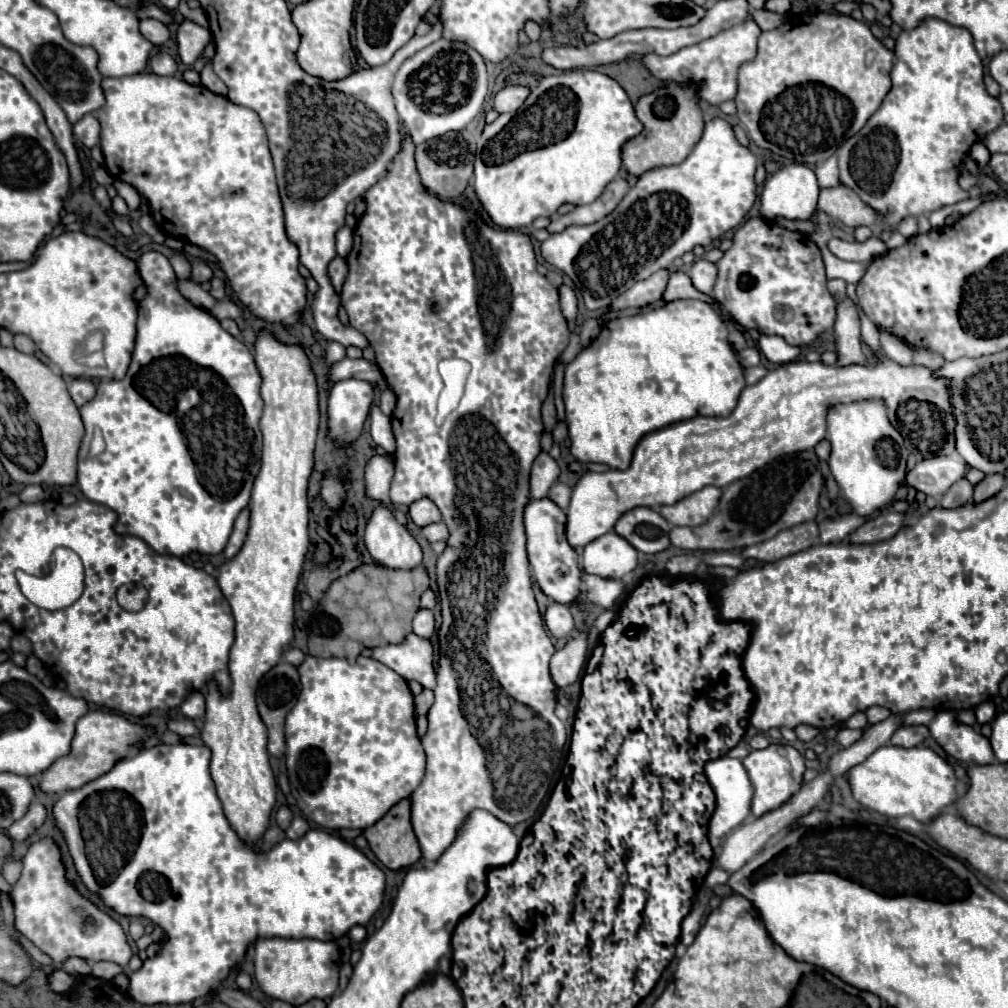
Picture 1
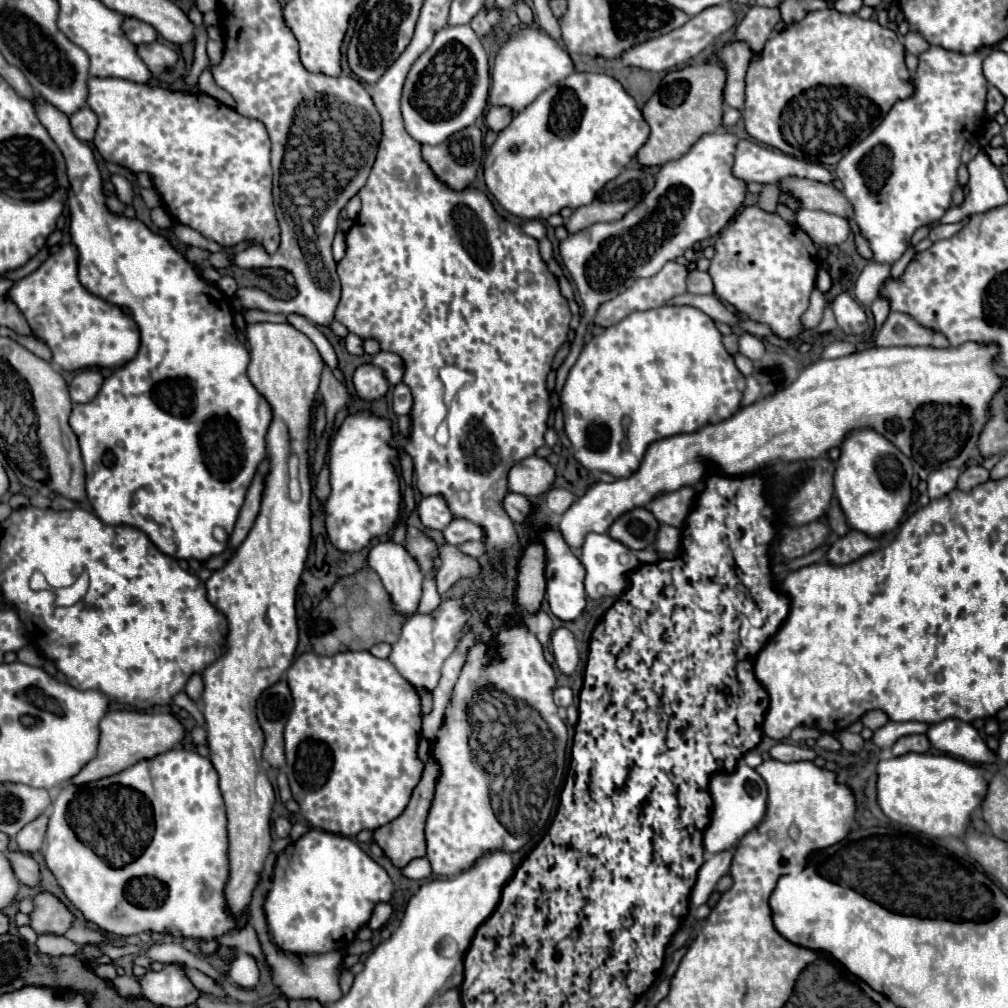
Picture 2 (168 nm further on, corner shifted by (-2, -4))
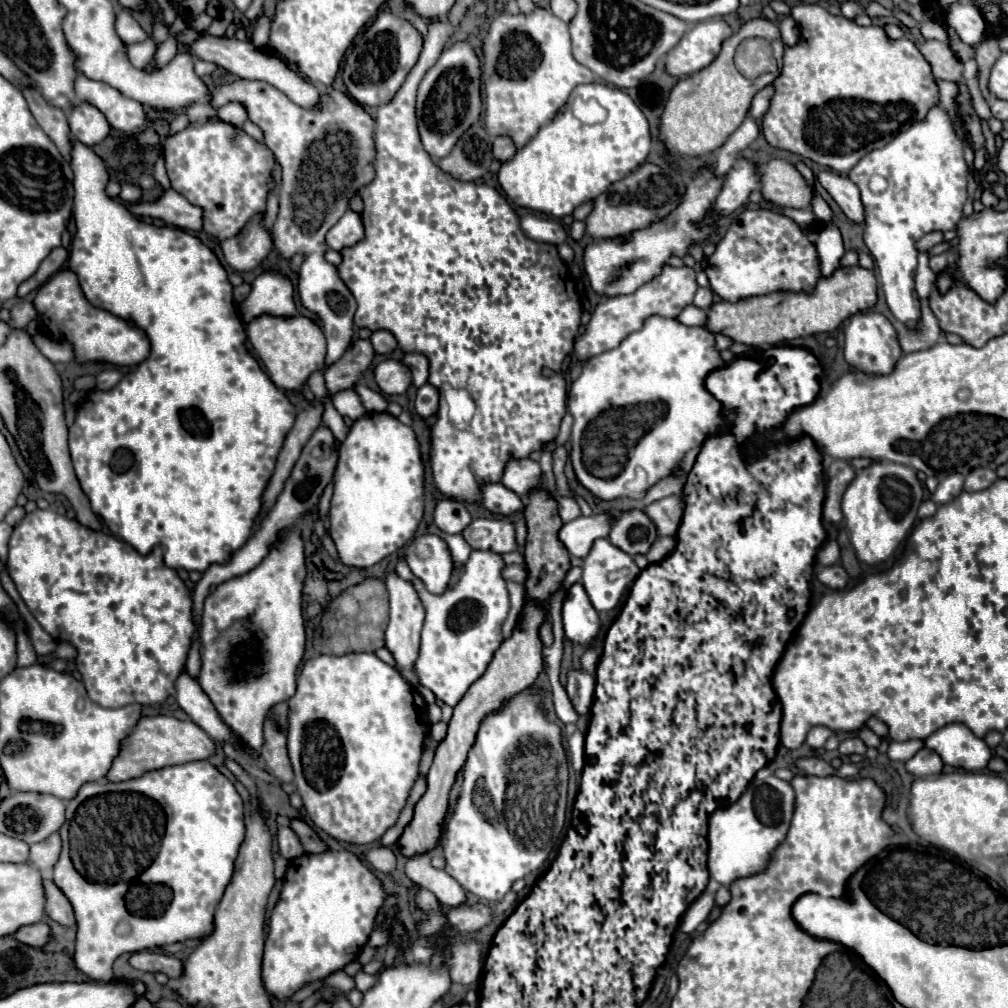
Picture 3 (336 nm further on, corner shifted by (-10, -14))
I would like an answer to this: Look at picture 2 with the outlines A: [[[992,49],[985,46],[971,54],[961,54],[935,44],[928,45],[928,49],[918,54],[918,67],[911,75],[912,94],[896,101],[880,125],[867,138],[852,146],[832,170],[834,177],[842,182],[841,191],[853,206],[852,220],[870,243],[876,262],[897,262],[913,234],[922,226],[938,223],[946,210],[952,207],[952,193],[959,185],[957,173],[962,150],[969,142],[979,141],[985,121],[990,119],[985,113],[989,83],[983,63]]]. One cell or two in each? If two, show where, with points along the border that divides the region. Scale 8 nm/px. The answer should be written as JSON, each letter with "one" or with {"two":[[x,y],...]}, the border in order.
{"A":"one"}

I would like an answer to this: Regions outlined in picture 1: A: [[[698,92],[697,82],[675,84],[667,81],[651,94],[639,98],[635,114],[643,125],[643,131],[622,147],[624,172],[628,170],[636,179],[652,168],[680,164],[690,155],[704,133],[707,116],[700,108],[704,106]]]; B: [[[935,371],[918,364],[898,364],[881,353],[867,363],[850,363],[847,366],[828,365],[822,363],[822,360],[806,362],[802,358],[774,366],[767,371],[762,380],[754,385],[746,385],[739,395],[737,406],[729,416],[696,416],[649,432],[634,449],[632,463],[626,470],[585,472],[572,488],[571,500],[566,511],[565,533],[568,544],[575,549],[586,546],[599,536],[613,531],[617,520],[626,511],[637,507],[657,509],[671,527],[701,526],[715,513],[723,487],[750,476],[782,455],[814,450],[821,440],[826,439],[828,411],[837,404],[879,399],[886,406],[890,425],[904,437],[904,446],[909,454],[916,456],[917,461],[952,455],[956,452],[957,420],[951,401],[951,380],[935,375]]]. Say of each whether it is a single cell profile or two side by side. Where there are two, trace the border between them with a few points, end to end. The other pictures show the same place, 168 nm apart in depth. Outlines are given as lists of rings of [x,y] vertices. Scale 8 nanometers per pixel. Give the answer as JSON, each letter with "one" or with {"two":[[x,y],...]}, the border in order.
{"A":"one","B":{"two":[[721,488],[715,485],[705,485],[672,504],[661,505],[658,509]]}}

